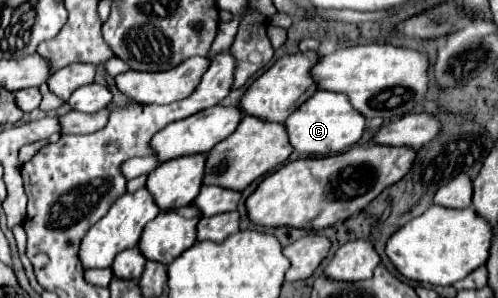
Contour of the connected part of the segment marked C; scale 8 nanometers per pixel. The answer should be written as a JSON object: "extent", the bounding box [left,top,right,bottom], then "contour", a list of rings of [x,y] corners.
{"extent":[286,91,366,155],"contour":[[[334,91],[314,93],[286,119],[286,129],[292,147],[298,153],[306,153],[306,155],[340,153],[362,137],[364,127],[366,127],[366,119],[362,117],[362,113],[350,107],[350,99],[344,93],[334,93]]]}

